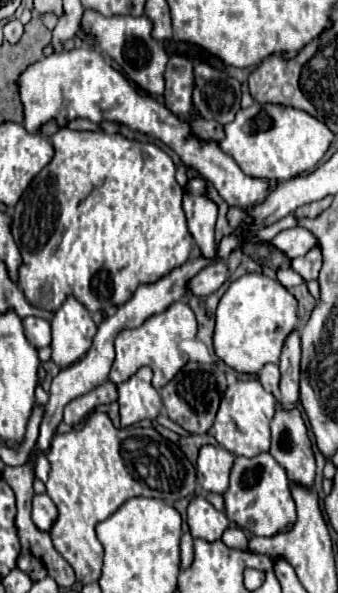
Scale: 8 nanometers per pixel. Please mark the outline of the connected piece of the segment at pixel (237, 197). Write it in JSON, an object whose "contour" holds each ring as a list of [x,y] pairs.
{"contour":[[[80,46],[70,52],[60,52],[42,58],[36,64],[26,68],[18,84],[20,84],[20,98],[26,116],[24,126],[28,132],[38,132],[40,124],[48,120],[56,120],[60,126],[64,126],[68,120],[74,118],[88,118],[92,122],[102,122],[102,120],[122,122],[130,130],[144,132],[170,146],[184,160],[186,166],[198,170],[206,180],[210,180],[216,186],[218,194],[230,206],[240,204],[242,208],[250,208],[268,196],[268,186],[270,186],[268,180],[246,176],[238,168],[238,164],[234,164],[234,160],[230,160],[230,156],[226,156],[220,150],[218,142],[198,140],[186,120],[174,116],[164,104],[160,104],[150,94],[134,86],[126,76],[114,70],[100,52],[92,48]]]}

